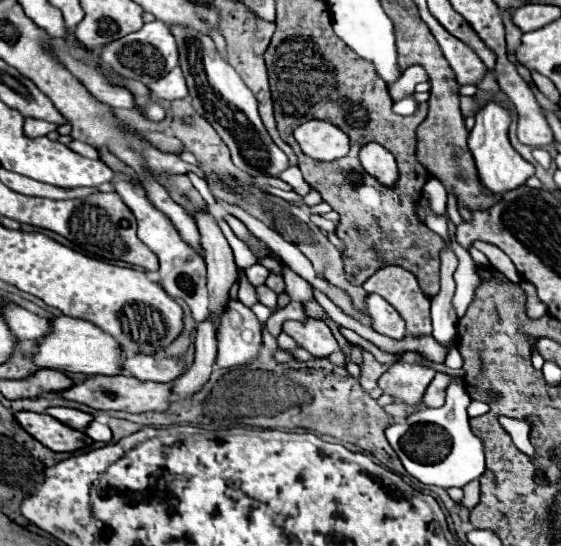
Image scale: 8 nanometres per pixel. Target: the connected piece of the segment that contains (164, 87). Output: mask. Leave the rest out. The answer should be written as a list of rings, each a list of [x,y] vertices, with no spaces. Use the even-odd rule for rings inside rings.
[[[178,66],[170,74],[166,74],[164,78],[160,78],[156,82],[150,82],[148,88],[156,98],[162,98],[162,100],[168,100],[168,102],[188,96],[188,88],[186,88],[182,70]]]

